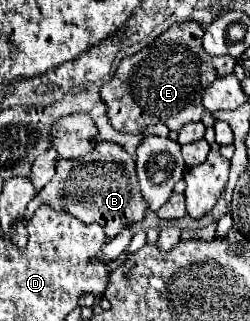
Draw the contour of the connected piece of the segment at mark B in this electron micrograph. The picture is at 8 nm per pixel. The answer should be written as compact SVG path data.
M111 141L97 143L95 151L87 153L85 157L59 159L55 177L35 195L35 199L31 199L25 217L31 217L41 203L49 203L55 211L67 211L83 223L103 225L105 235L111 235L111 239L125 225L141 221L149 211L149 205L139 189L135 159L123 147Z

